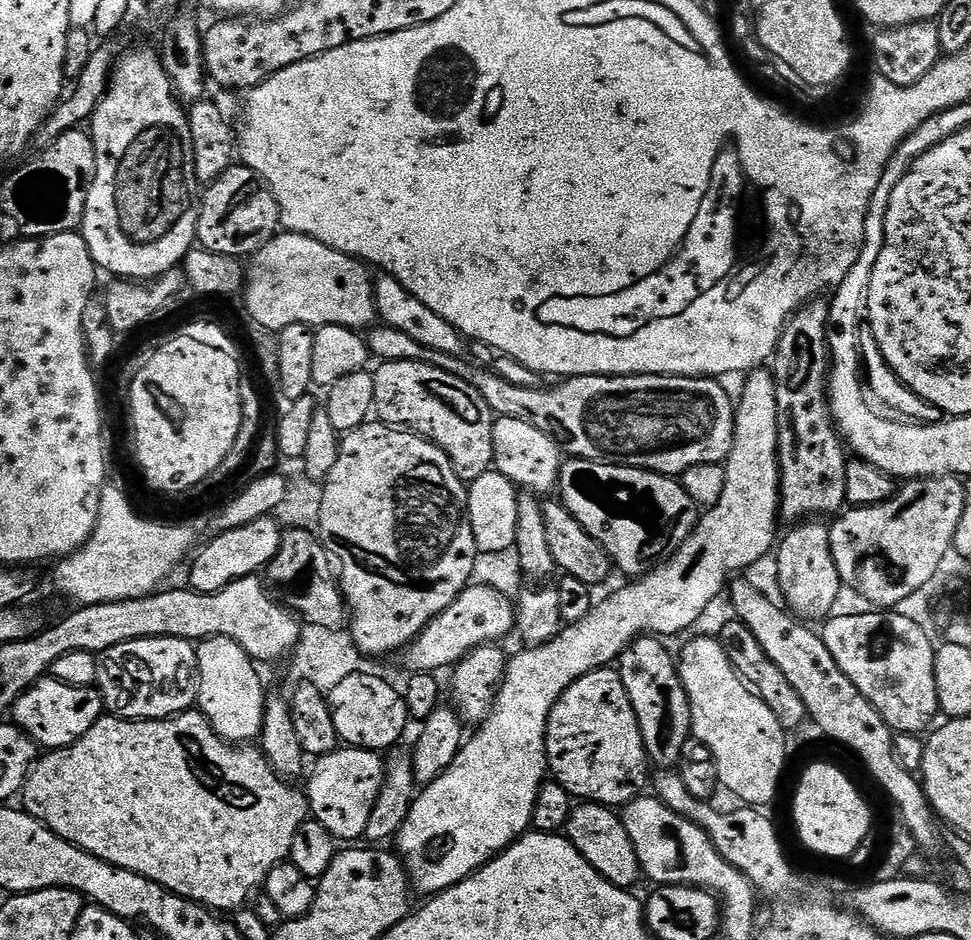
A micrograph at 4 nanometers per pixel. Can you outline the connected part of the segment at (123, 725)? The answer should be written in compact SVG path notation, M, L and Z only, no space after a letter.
M199 710L182 712L179 716L166 720L122 720L118 716L105 714L97 724L90 726L86 735L71 748L58 748L37 759L32 766L32 771L28 773L28 779L24 781L22 808L66 842L76 844L82 850L114 866L150 878L158 882L158 886L182 898L192 900L195 904L202 904L205 908L220 914L228 914L224 912L232 914L245 907L263 889L270 870L274 870L279 864L289 859L294 834L298 834L298 826L302 826L304 821L309 819L307 795L301 789L299 792L288 784L291 783L278 775L259 747L229 744L227 740L217 736L216 731L208 724L204 713Z

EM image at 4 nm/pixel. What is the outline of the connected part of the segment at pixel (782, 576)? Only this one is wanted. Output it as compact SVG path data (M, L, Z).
M800 522L793 528L796 528L793 532L788 532L785 536L783 533L775 553L783 603L797 617L808 622L818 622L833 611L842 585L838 566L834 566L830 550L829 525L824 522Z

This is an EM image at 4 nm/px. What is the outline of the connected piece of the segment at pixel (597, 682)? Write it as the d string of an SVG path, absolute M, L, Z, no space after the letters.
M611 667L599 668L574 682L554 706L546 738L548 767L555 783L562 785L568 795L580 802L605 806L623 806L635 800L649 787L650 761L640 733L640 719L620 681L619 671Z

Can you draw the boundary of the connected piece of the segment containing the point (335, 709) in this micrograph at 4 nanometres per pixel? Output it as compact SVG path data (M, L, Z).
M367 670L350 674L327 693L328 705L334 718L334 730L338 730L340 740L354 748L367 748L377 754L397 747L400 735L410 725L408 708L404 697L392 684L387 684L380 676L371 676Z

